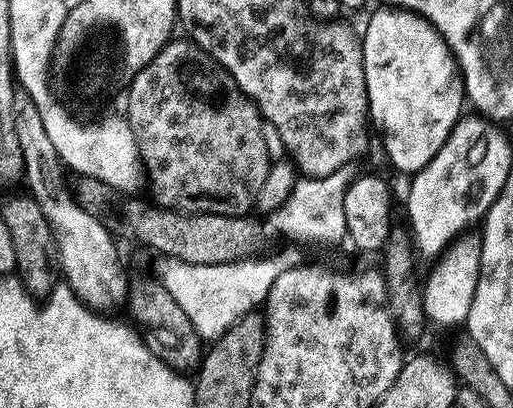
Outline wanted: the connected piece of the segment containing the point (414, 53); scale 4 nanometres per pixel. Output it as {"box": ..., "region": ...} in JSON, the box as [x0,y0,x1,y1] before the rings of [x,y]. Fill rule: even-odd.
{"box":[362,16,465,175],"region":[[[368,16],[365,21],[366,30],[362,30],[363,66],[365,67],[365,83],[367,84],[367,104],[372,122],[379,124],[383,132],[383,149],[387,157],[406,175],[414,175],[431,161],[437,151],[451,134],[452,127],[459,121],[464,112],[465,86],[463,75],[457,64],[451,46],[443,40],[434,25],[427,29],[427,37],[423,41],[375,40],[373,33],[378,26]]]}

